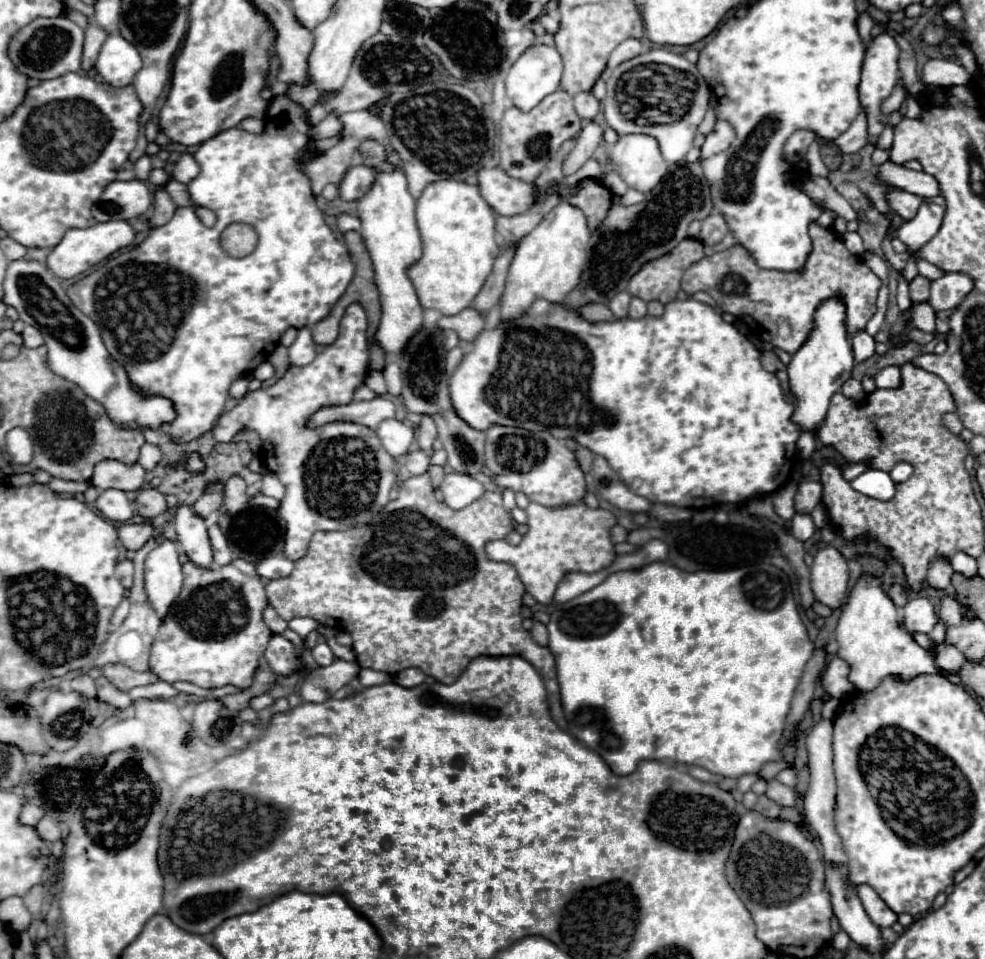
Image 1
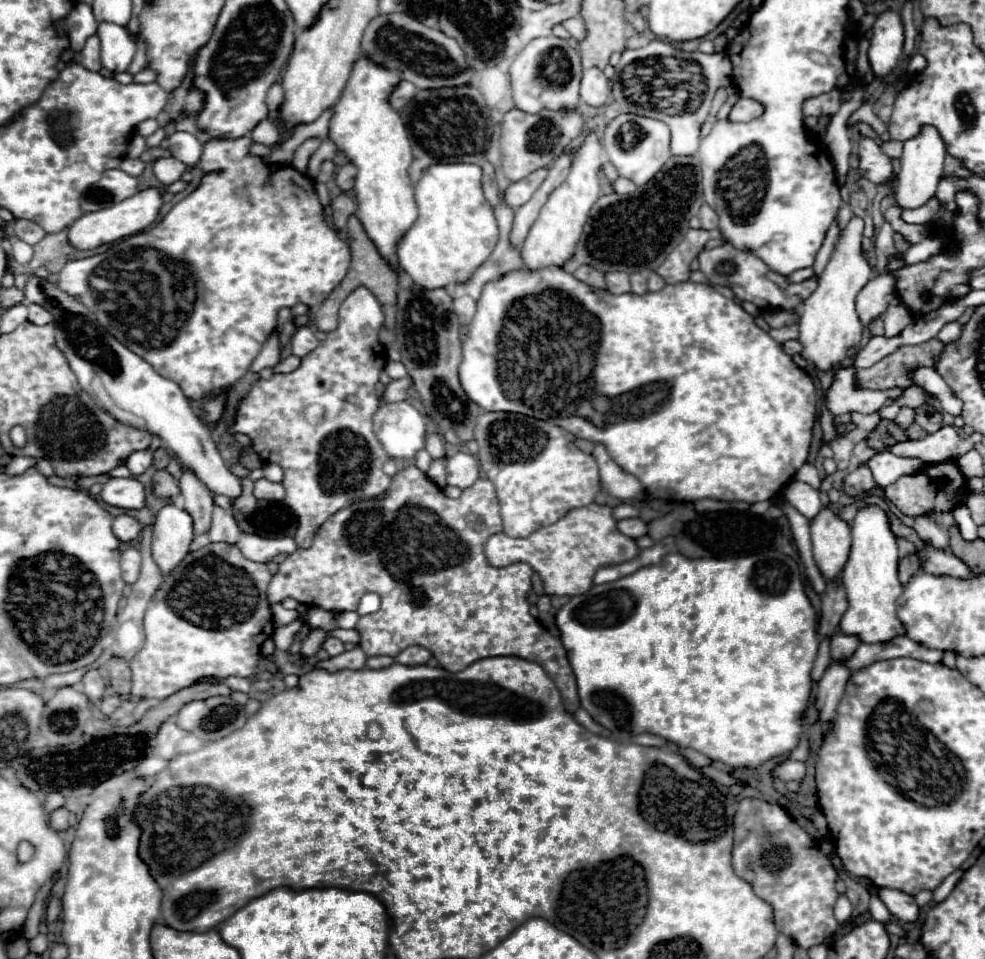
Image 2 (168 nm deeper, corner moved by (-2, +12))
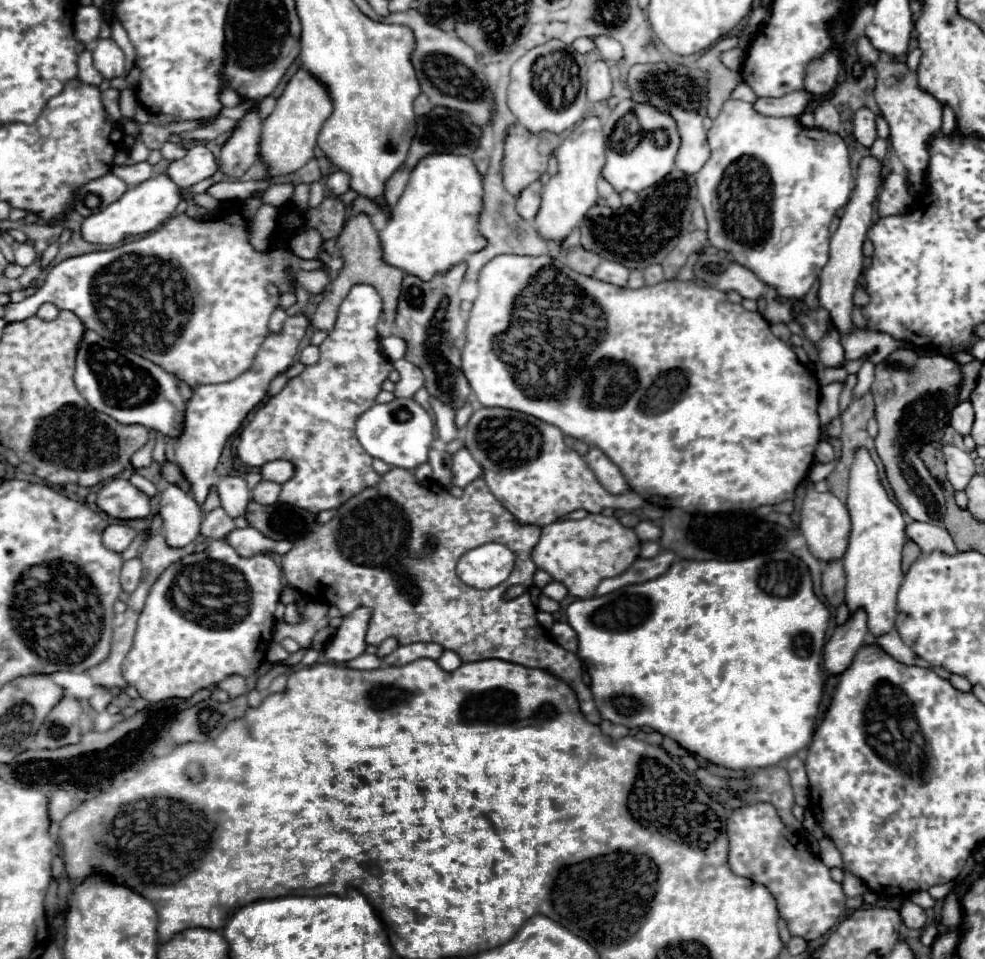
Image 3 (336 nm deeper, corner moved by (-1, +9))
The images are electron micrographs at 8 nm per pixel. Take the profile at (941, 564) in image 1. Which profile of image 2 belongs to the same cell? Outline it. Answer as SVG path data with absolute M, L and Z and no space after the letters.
M938 513L930 517L916 517L914 529L924 541L924 545L936 545L936 549L948 547L948 529L954 525L952 513Z

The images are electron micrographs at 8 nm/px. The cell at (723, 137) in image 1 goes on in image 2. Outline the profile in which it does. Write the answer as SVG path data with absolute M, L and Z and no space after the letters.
M740 97L736 101L736 105L732 107L732 111L728 115L728 121L740 121L740 123L744 123L744 121L752 121L758 115L762 115L762 107L756 101L752 101L752 99L742 99Z

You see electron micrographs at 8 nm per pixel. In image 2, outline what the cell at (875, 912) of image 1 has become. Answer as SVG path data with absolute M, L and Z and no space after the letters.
M878 889L878 897L898 921L910 923L918 917L918 905L914 903L914 897L896 889Z

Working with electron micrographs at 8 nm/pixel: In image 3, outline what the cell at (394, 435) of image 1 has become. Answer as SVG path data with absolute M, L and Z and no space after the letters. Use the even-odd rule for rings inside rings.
M395 398L387 404L373 404L367 412L363 412L355 422L355 434L365 452L373 458L381 458L389 466L401 466L411 470L427 462L433 440L433 420L429 412L413 398ZM397 410L407 410L409 418L405 422L397 420Z

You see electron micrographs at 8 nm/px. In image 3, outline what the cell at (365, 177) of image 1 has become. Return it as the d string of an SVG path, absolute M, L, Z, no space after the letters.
M331 172L327 176L327 190L333 196L341 196L349 190L349 176L345 172Z

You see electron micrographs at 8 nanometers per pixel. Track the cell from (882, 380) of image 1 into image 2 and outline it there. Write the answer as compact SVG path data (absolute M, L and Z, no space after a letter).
M914 367L908 371L908 377L924 387L930 395L934 395L938 399L938 403L942 405L944 411L948 411L950 415L960 415L962 411L962 401L956 399L950 391L950 387L946 385L946 381L936 373L936 369L932 367Z

